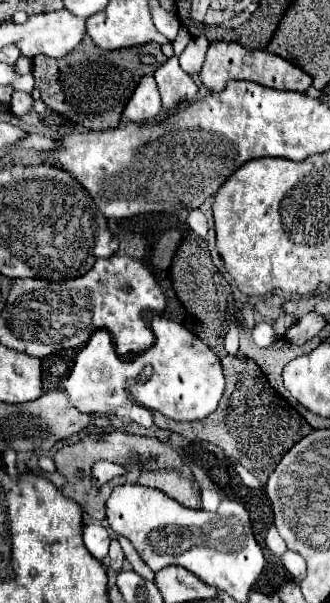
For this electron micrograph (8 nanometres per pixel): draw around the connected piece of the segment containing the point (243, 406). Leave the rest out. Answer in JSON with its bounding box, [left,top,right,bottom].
[153,355,313,483]

